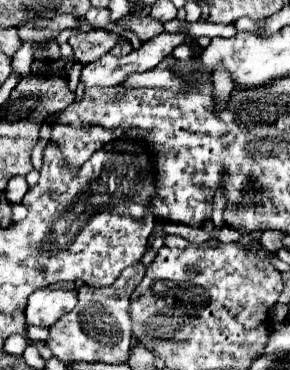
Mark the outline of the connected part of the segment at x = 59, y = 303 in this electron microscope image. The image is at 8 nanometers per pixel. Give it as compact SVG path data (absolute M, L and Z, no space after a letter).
M36 290L28 298L26 322L30 326L50 328L60 316L68 314L76 306L76 290Z

